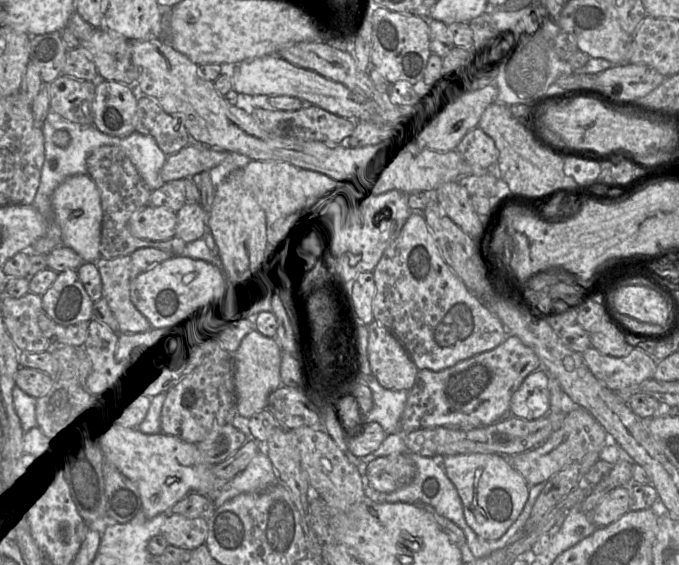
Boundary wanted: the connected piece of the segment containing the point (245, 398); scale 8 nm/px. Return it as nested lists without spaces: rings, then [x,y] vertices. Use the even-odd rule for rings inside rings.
[[[257,330],[252,331],[235,352],[235,388],[238,414],[250,419],[268,408],[268,398],[281,382],[282,350],[274,337],[268,337]]]

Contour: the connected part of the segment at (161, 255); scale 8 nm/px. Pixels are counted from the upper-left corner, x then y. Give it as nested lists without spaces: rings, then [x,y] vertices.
[[[139,248],[129,255],[107,259],[100,257],[96,266],[102,279],[102,298],[104,298],[114,313],[120,332],[143,332],[153,328],[148,319],[136,308],[130,296],[132,281],[142,272],[174,256],[169,252],[156,248]]]

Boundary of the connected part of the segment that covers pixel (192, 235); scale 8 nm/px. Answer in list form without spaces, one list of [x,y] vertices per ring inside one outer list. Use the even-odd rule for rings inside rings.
[[[185,203],[176,212],[177,224],[175,236],[186,243],[201,239],[208,231],[208,214],[200,204]]]

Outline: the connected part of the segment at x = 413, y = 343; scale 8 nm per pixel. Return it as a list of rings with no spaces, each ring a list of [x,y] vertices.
[[[422,213],[410,215],[372,272],[376,286],[372,301],[374,320],[400,341],[419,370],[442,371],[496,348],[508,337],[502,322],[469,291],[446,264]]]

